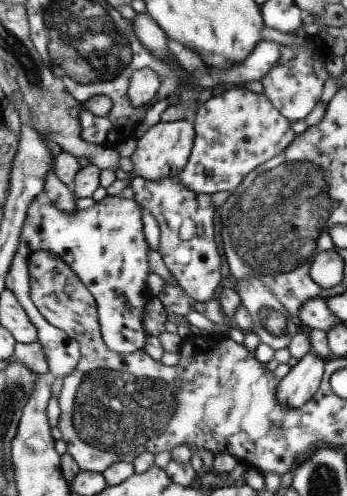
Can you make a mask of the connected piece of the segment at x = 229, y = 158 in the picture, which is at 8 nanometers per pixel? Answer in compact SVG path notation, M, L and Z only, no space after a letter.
M241 85L209 95L196 113L194 123L197 137L193 153L189 158L189 164L185 166L179 177L190 190L200 194L211 195L224 190L233 192L240 188L247 174L258 168L258 165L279 155L298 136L292 130L293 121L286 118L264 93L250 91Z

